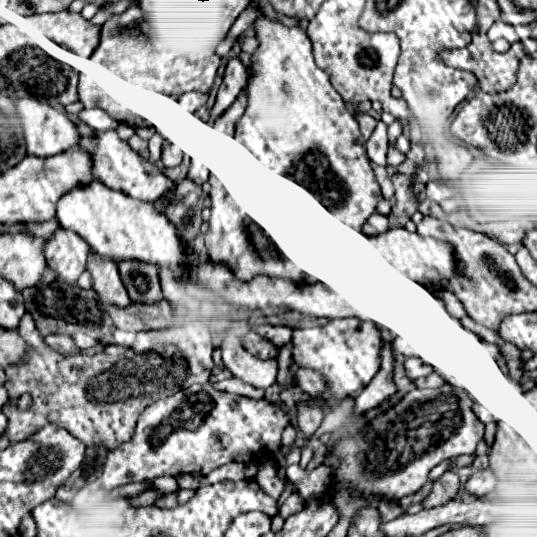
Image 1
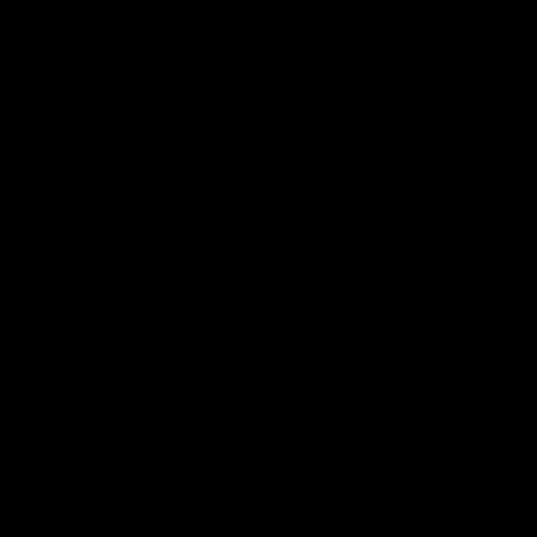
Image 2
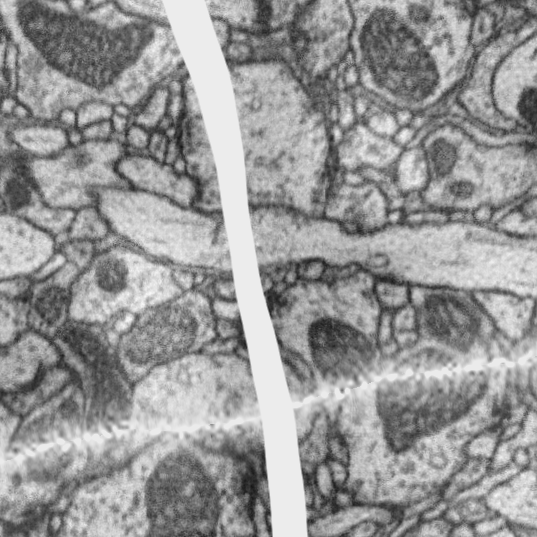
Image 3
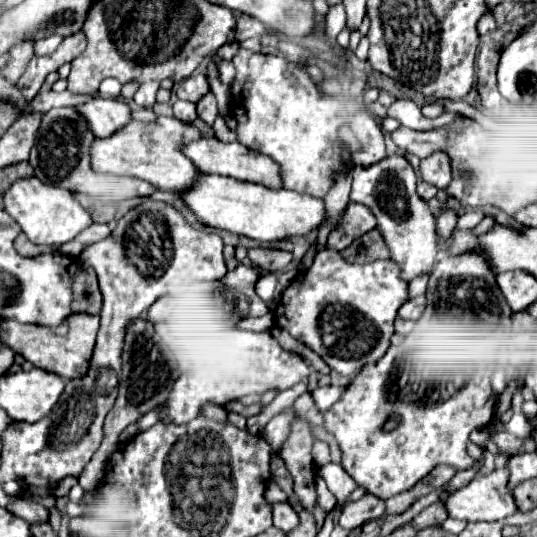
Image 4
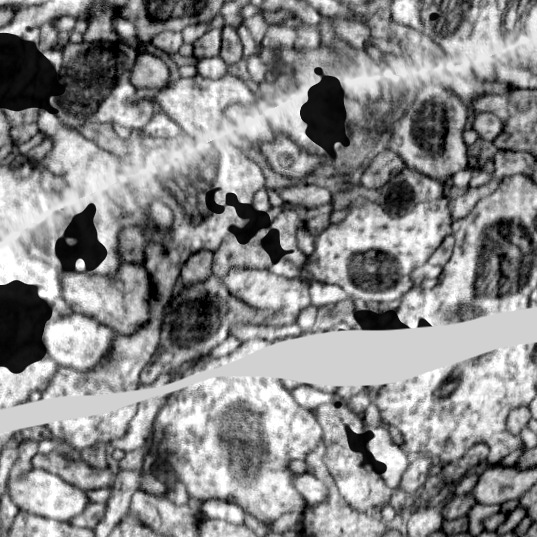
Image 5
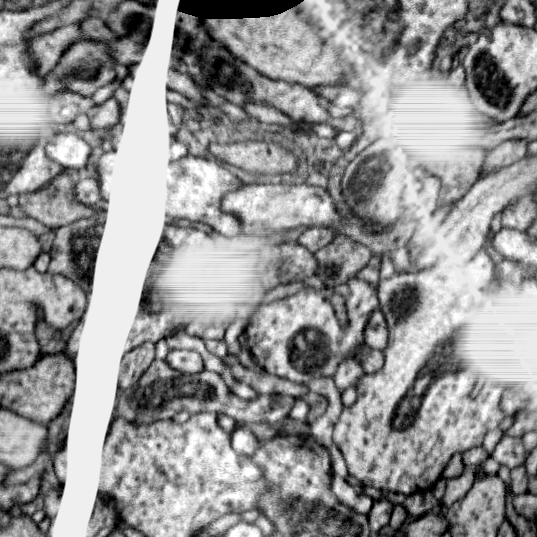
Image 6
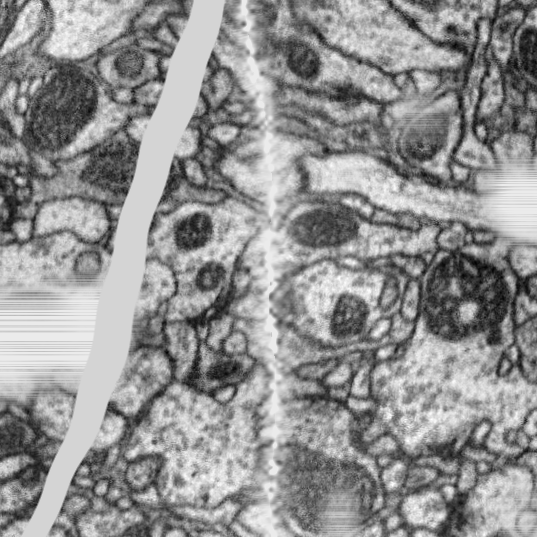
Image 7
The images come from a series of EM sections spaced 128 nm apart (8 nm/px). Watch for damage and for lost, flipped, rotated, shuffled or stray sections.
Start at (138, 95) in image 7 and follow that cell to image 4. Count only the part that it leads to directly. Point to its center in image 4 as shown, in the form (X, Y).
(193, 89)

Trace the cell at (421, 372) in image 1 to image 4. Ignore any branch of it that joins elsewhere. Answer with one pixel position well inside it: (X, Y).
(412, 310)

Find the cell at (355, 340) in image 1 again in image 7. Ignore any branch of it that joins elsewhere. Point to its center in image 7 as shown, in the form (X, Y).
(337, 306)

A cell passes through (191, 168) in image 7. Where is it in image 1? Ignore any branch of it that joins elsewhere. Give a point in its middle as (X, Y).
(105, 277)

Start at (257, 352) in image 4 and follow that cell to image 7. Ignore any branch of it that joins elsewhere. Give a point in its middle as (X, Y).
(236, 344)

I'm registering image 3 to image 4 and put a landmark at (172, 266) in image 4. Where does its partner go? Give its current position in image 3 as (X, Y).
(134, 290)

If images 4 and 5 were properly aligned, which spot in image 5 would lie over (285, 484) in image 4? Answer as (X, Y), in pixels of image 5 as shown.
(327, 463)

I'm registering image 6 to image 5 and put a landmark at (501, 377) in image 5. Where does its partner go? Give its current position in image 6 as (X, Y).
(443, 420)

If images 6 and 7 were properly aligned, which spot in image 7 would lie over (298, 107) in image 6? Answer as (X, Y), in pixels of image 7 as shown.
(339, 74)

